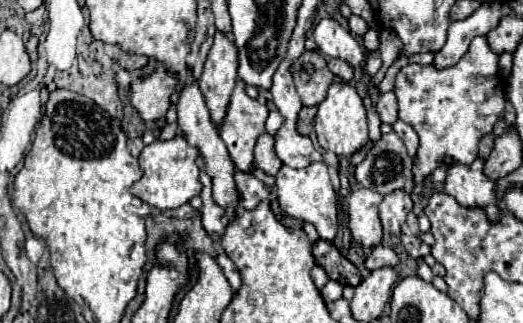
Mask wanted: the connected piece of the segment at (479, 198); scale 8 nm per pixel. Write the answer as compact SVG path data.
M477 159L471 165L451 165L445 179L445 191L457 199L461 207L483 209L491 223L499 223L503 211L503 191L497 191L497 181L483 173L485 159Z

